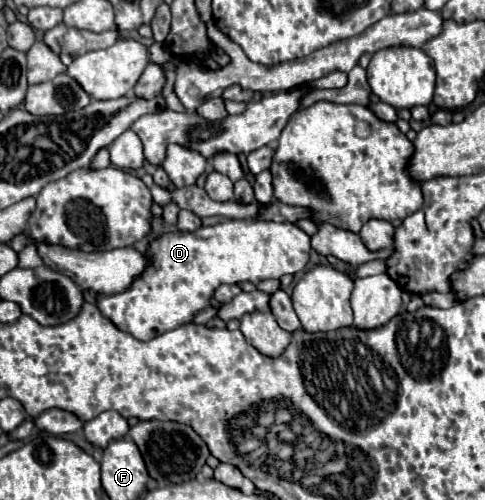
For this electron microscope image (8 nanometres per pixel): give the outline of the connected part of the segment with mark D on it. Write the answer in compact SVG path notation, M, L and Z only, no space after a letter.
M227 219L213 227L201 227L195 233L163 233L149 243L145 257L149 265L139 277L133 279L129 289L115 295L97 295L97 309L107 317L117 329L131 333L139 341L149 341L165 331L177 329L191 323L193 317L209 307L213 293L223 283L259 283L263 279L279 279L283 275L299 273L311 253L311 237L297 229L293 223L273 223L273 221L253 221L253 219Z

